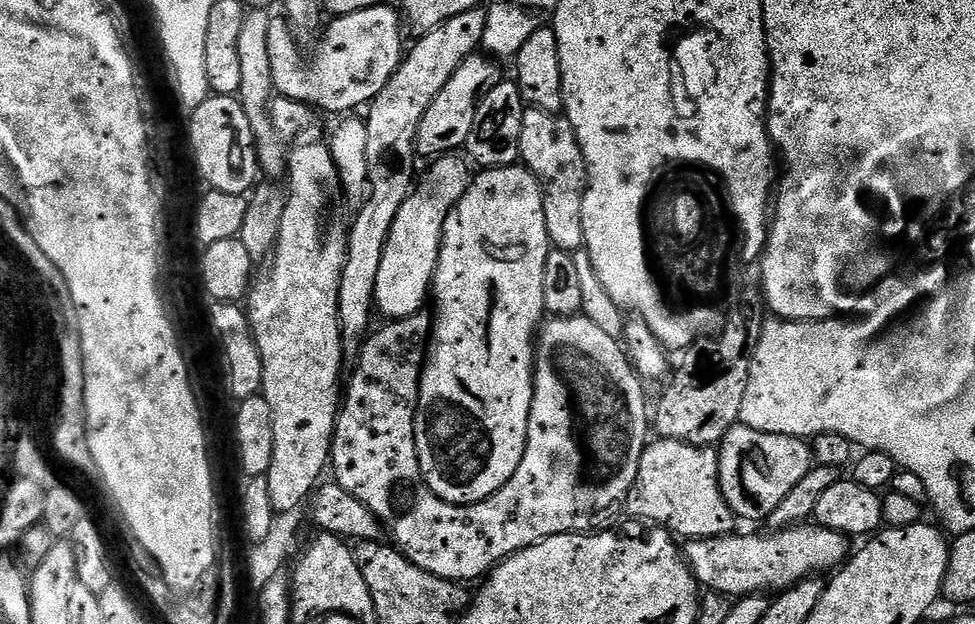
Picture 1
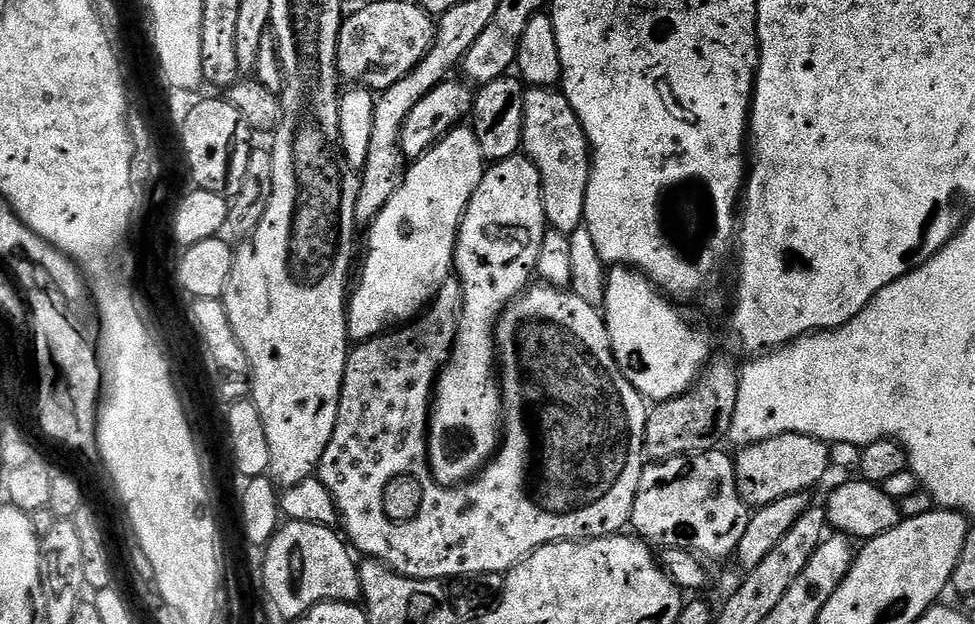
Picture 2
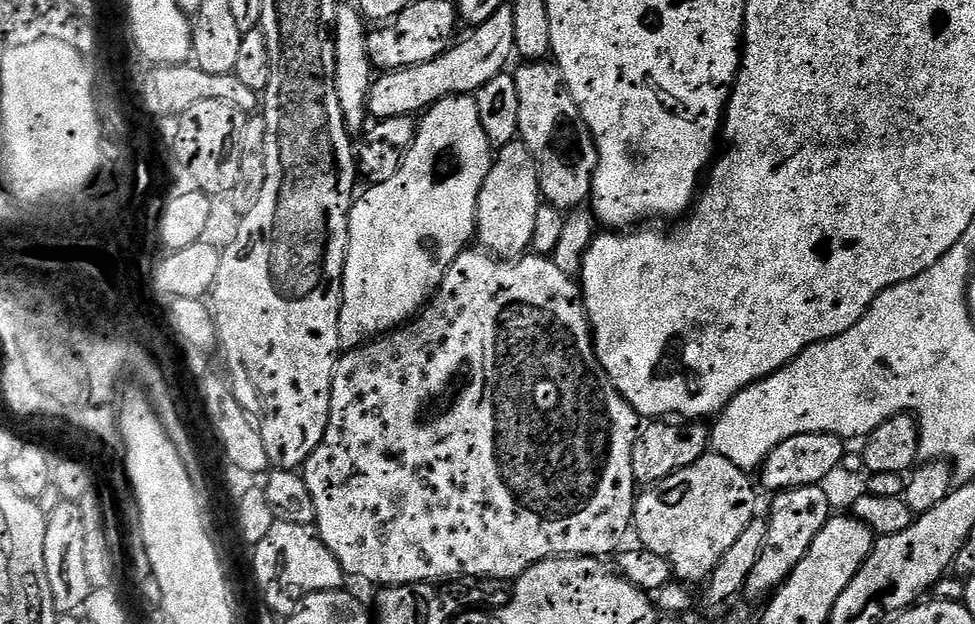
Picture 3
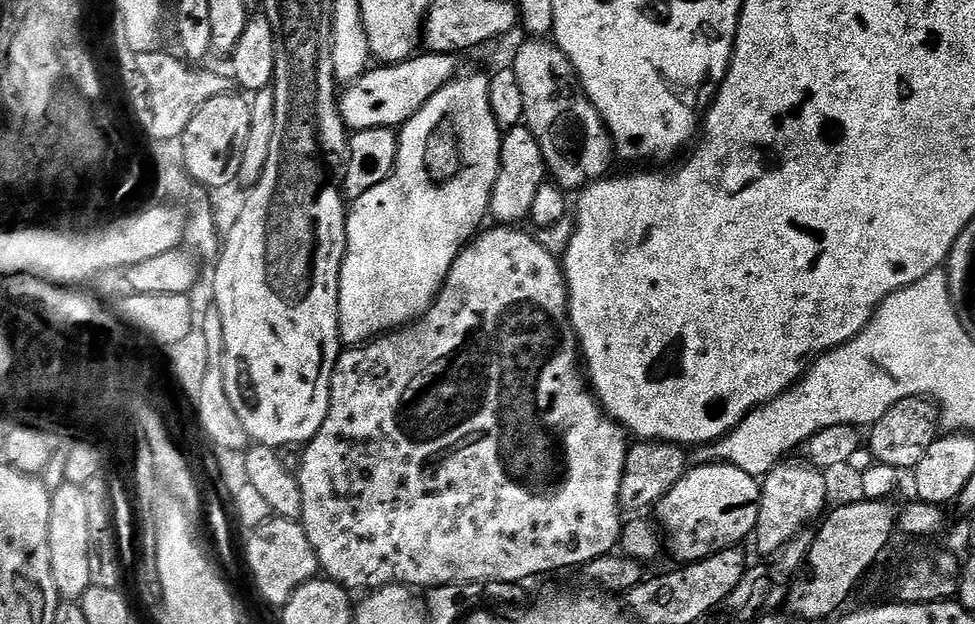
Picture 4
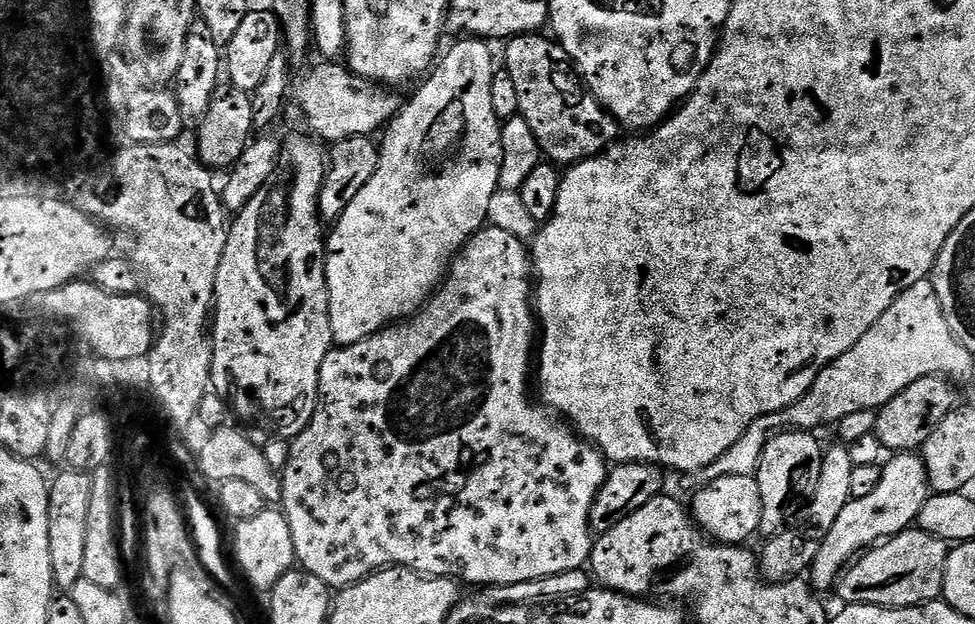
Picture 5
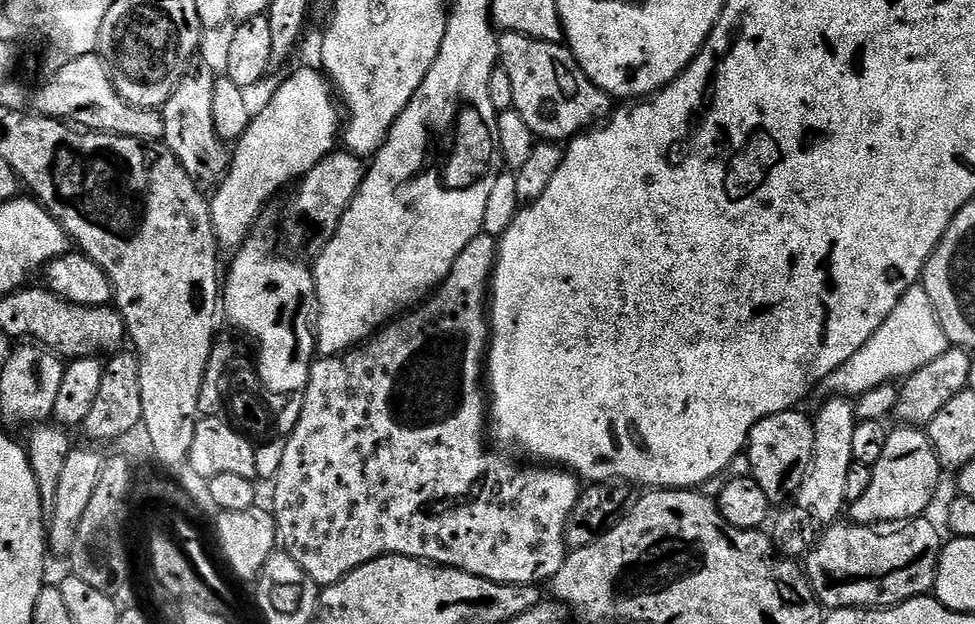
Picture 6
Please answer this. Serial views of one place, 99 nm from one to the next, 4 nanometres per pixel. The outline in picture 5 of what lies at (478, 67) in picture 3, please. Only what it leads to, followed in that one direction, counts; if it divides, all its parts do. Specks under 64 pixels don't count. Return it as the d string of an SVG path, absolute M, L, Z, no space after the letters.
M320 62L301 80L299 77L294 88L294 100L296 96L296 104L308 123L307 131L321 141L335 142L351 136L372 136L394 119L402 107L402 100L388 88L391 87L356 76L343 63Z

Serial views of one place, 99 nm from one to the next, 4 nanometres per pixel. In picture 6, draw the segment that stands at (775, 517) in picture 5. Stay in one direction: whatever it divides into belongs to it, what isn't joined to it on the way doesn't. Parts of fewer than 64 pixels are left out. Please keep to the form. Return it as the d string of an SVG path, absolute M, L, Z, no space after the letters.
M800 410L770 414L752 427L746 445L746 455L751 468L750 476L758 482L758 486L762 486L766 498L772 505L783 505L795 496L796 491L802 486L804 475L812 465L815 433L815 423L809 417L807 420Z

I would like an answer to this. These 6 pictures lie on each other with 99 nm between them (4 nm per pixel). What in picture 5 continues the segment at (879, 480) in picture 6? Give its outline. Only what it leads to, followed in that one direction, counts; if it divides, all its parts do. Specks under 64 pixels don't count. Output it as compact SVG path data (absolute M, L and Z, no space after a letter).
M898 452L891 459L883 465L878 490L866 494L866 498L849 500L842 514L838 514L834 526L830 526L830 534L826 534L810 569L810 583L817 593L824 594L827 588L829 591L844 569L865 550L916 524L918 514L930 495L924 457L916 452Z

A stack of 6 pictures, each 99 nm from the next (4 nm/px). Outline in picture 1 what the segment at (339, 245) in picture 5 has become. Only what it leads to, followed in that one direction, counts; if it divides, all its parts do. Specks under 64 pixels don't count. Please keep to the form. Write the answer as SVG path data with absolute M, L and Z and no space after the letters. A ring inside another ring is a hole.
M449 154L441 156L431 161L432 169L428 173L419 177L418 183L413 187L412 192L406 198L406 202L402 202L402 210L398 210L398 218L394 218L394 226L390 226L390 234L386 242L386 250L382 254L382 266L378 266L378 278L381 282L387 282L391 278L391 264L400 264L401 272L396 272L392 276L392 281L388 284L388 292L384 286L377 287L376 300L374 308L377 313L380 312L384 318L388 320L401 320L407 316L421 311L420 304L425 299L429 299L432 290L432 279L434 278L434 270L438 262L438 254L440 253L440 243L442 242L442 230L446 218L450 214L450 210L462 198L462 194L468 189L470 183L470 175L468 176L469 165L459 160L459 155ZM416 268L416 272L420 276L424 276L421 280L412 281L412 271Z

